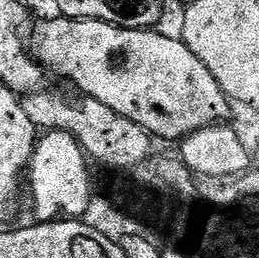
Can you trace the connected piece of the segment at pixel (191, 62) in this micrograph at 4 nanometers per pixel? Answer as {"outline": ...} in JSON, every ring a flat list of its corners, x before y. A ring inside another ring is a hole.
{"outline":[[56,17,51,19,50,22,41,22,38,26,36,23,32,27,31,53,50,75,59,74,63,78,70,78,81,89,78,91,84,97,99,100,99,104,107,104,107,108,119,112,119,116,127,116,127,120,135,120,135,124,147,128,149,133,158,139,177,138,176,140,183,140,188,134,193,134,194,131,201,130,204,126,212,126,230,117,231,102,225,90,217,83,215,76,211,76,211,72,207,72,203,60,199,60,199,56,195,56,195,52,191,52,191,48,187,48,180,37,174,36,174,38,168,38,165,34,156,34,158,31,153,28,148,30,132,30,131,28,122,28,122,26,112,26,109,22,96,22,90,18]]}

